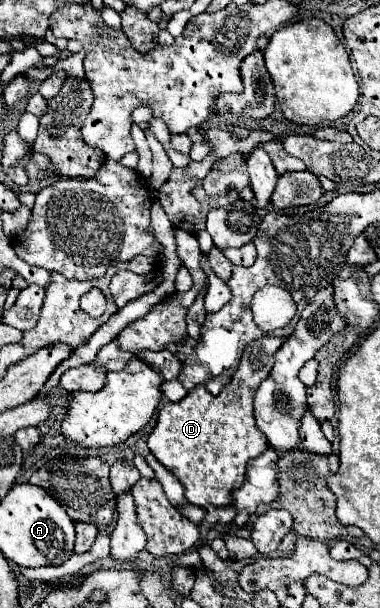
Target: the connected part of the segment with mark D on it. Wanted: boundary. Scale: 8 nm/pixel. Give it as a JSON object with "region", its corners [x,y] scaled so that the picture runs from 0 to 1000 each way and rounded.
{"region":[[[692,553],[687,559],[650,566],[629,605],[576,651],[550,648],[545,638],[524,632],[497,641],[482,658],[445,661],[418,674],[413,701],[387,727],[397,747],[482,796],[492,826],[513,832],[603,832],[613,803],[629,803],[645,793],[650,760],[703,740],[697,714],[671,697],[666,651],[671,638],[708,618],[724,599],[718,582],[745,559],[750,556]]]}

